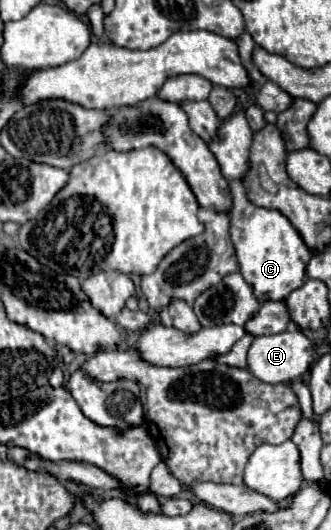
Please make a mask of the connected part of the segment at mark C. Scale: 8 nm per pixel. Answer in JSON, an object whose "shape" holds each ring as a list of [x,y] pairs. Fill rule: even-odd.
{"shape":[[[230,179],[228,185],[234,201],[230,211],[230,235],[236,247],[240,273],[260,303],[284,301],[296,287],[304,283],[310,251],[300,239],[300,233],[292,227],[292,223],[288,223],[288,219],[284,219],[284,215],[280,215],[280,211],[268,211],[250,203],[244,195],[244,185],[240,179]]]}

